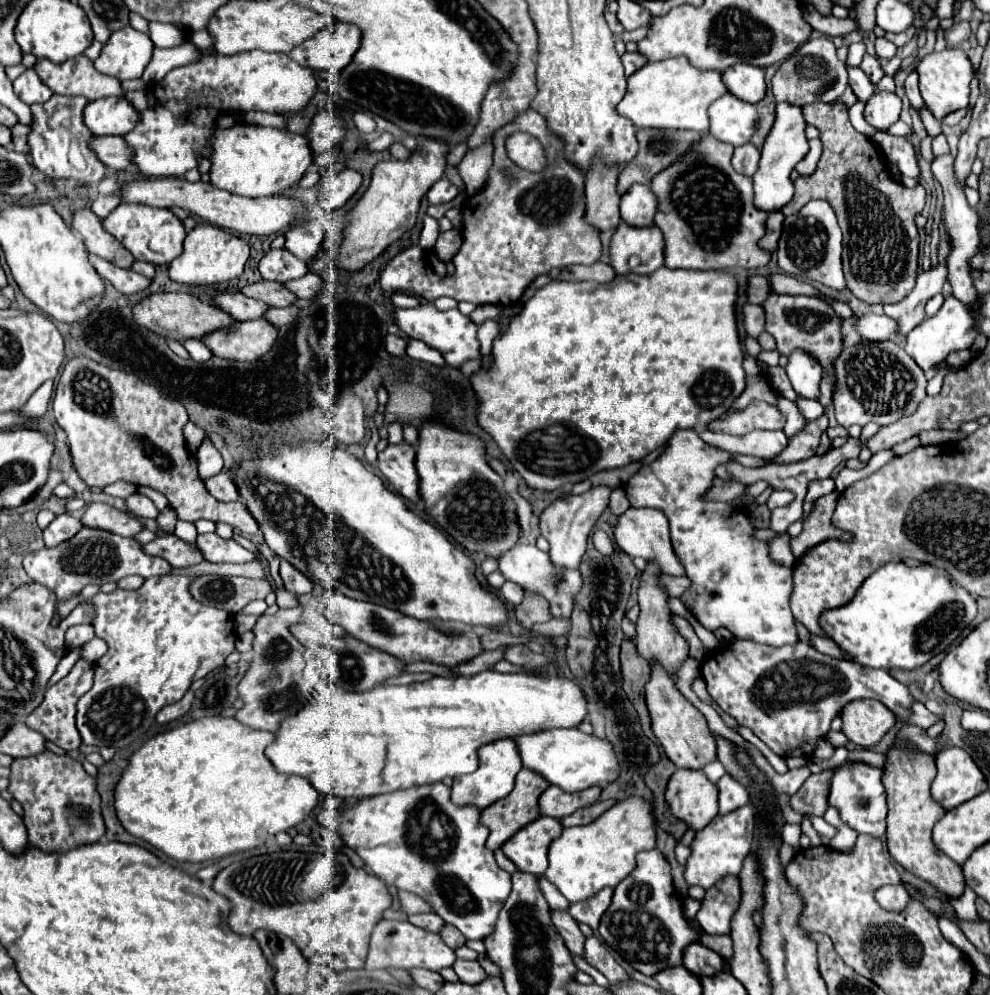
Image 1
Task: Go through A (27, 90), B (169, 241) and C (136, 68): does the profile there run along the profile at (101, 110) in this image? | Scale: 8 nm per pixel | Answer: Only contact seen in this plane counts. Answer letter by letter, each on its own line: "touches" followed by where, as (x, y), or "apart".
A: apart
B: apart
C: apart

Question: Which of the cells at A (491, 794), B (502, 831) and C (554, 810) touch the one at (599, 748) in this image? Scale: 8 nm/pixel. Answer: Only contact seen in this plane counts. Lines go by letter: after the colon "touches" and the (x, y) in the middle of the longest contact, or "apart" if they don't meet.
A: touches (517, 753)
B: touches (537, 775)
C: touches (574, 791)

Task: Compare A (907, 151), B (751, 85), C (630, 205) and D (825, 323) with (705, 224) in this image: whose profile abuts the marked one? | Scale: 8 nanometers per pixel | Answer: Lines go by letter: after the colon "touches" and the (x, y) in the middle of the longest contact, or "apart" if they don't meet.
A: apart
B: apart
C: touches (656, 204)
D: apart

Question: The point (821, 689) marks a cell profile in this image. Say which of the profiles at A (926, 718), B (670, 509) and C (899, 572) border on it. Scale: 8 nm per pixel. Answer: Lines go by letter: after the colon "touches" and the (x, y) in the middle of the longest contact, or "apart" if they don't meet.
A: touches (911, 711)
B: touches (764, 643)
C: touches (867, 666)

